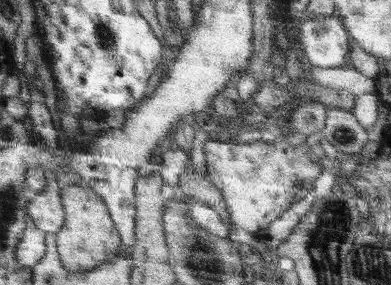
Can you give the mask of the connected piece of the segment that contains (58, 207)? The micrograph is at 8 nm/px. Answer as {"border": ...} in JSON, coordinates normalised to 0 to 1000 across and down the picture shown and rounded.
{"border":[[[107,589],[120,653],[115,667],[84,688],[77,712],[77,754],[95,796],[125,818],[146,821],[171,779],[171,740],[156,684],[153,642],[133,600]]]}

